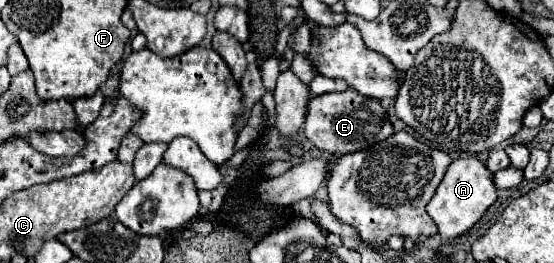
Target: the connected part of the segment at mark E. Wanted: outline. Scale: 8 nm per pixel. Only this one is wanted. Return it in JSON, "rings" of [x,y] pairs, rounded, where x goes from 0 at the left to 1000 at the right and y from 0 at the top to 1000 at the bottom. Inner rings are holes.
{"rings":[[[625,338],[617,354],[585,354],[556,384],[549,506],[567,559],[603,589],[625,589],[653,574],[682,536],[693,536],[711,498],[686,384],[661,376],[657,361],[646,361],[639,338]]]}

